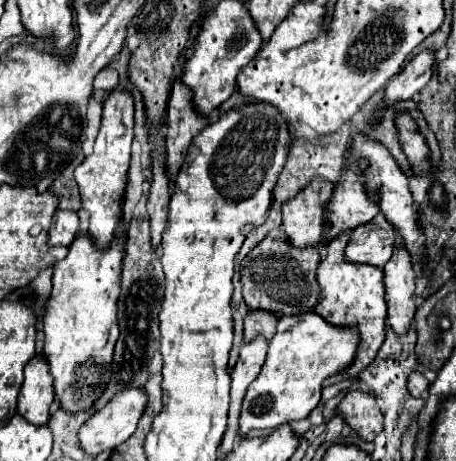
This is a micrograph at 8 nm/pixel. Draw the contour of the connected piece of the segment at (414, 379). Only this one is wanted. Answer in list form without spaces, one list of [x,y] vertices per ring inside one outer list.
[[[414,371],[414,373],[408,375],[408,385],[406,387],[408,387],[408,393],[412,397],[422,397],[426,393],[426,389],[428,389],[428,381],[422,377],[422,373]]]

